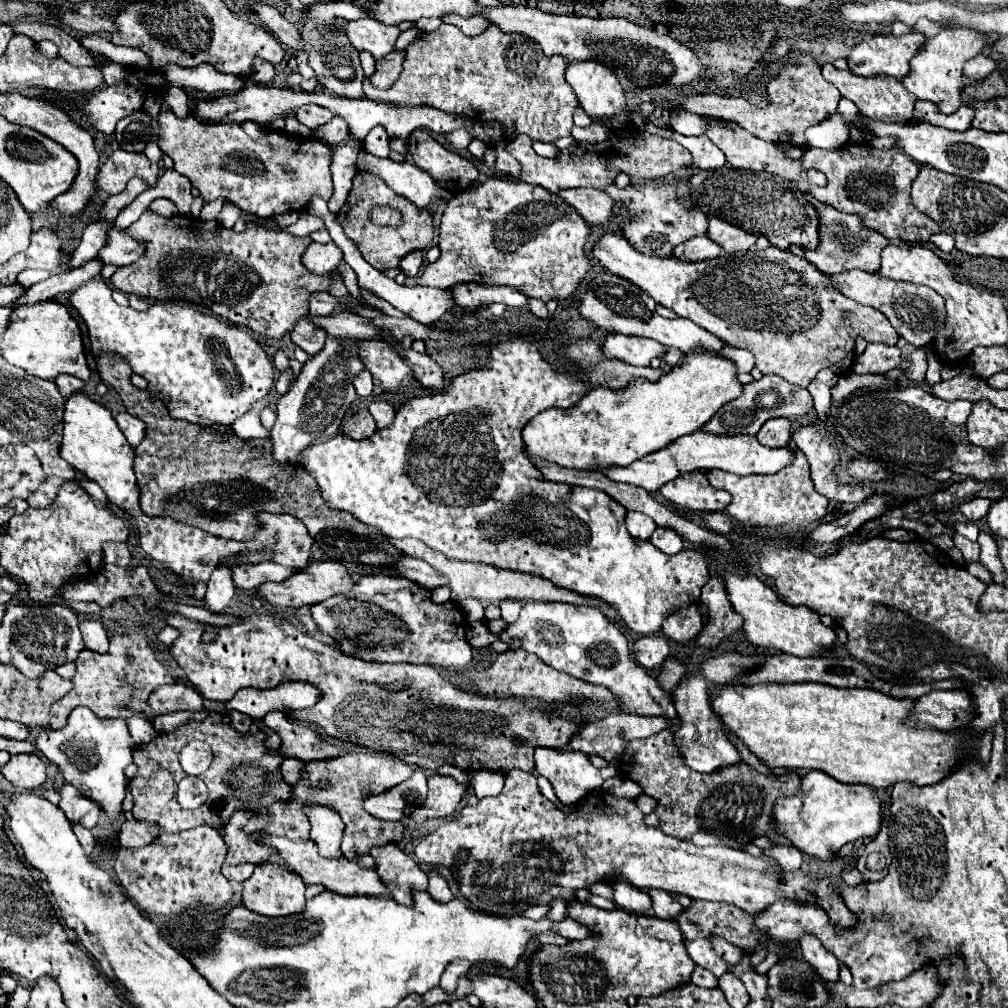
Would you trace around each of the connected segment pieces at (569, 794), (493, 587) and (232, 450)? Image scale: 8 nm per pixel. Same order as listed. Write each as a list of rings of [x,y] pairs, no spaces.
[[[536,749],[534,753],[534,761],[536,761],[536,771],[538,775],[546,777],[552,787],[556,797],[564,803],[564,805],[574,805],[578,803],[582,797],[586,797],[592,791],[598,791],[602,787],[602,783],[614,775],[618,775],[618,767],[614,763],[610,763],[608,767],[594,767],[588,759],[588,755],[584,755],[582,751],[562,751],[556,753],[556,749]]]
[[[392,539],[390,541],[398,551],[402,551],[408,557],[416,557],[426,561],[430,567],[434,567],[438,573],[448,577],[448,585],[452,589],[452,601],[464,601],[468,597],[480,599],[484,605],[496,603],[500,605],[502,601],[518,601],[518,603],[526,603],[526,601],[566,601],[566,603],[576,603],[576,605],[590,605],[590,607],[598,607],[600,611],[608,611],[610,605],[602,599],[596,597],[586,597],[586,595],[578,595],[572,593],[568,589],[560,589],[554,583],[550,583],[548,579],[542,579],[540,575],[532,575],[532,573],[518,573],[518,571],[510,571],[510,569],[498,569],[492,565],[480,565],[480,563],[464,563],[464,561],[450,561],[444,555],[440,555],[438,551],[426,547],[422,541],[418,539]]]
[[[100,355],[98,373],[106,385],[118,391],[126,411],[146,423],[146,437],[134,449],[134,467],[140,467],[136,471],[140,507],[146,515],[168,515],[216,537],[234,541],[252,539],[258,531],[258,515],[264,511],[288,513],[300,519],[312,537],[324,529],[352,531],[356,535],[380,533],[376,527],[354,519],[354,515],[328,507],[318,491],[316,479],[302,465],[278,465],[272,457],[272,439],[244,441],[224,425],[196,427],[194,423],[172,419],[160,399],[132,385],[132,369],[120,355]]]

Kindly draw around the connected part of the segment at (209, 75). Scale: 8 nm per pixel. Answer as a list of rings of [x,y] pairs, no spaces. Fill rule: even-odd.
[[[168,63],[166,81],[174,87],[188,87],[188,89],[198,89],[208,93],[215,91],[236,93],[246,85],[244,79],[220,73],[206,63],[200,63],[198,67],[180,67],[180,65]]]

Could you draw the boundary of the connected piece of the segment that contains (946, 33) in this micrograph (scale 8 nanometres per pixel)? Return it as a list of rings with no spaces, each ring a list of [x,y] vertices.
[[[942,27],[938,35],[926,39],[924,47],[910,59],[910,73],[902,77],[902,85],[920,101],[934,103],[940,113],[950,115],[962,103],[962,67],[968,59],[976,57],[988,43],[994,43],[998,35],[980,33],[966,27]]]

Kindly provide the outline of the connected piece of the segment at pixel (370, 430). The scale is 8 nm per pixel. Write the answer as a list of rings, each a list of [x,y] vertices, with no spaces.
[[[360,411],[360,413],[352,415],[350,419],[346,419],[344,425],[342,425],[342,433],[346,433],[348,437],[354,437],[354,439],[372,437],[376,429],[378,427],[376,427],[374,417],[370,415],[370,411]]]

